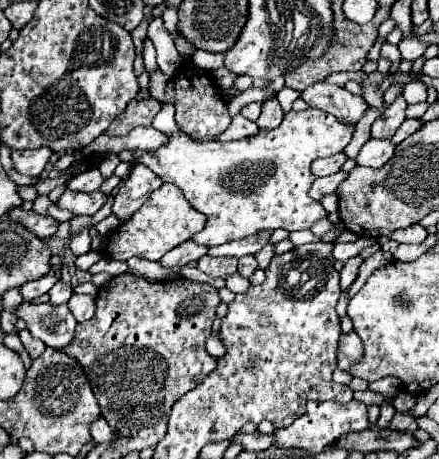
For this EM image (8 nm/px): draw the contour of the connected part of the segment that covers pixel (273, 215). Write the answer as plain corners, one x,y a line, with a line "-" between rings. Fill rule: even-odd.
306,109
306,111
290,111
284,115
284,121
276,129
262,129
258,135
242,139
242,141
196,141
188,135
172,135
170,143
166,147
160,147
158,151
136,151
138,163
144,163
150,167
164,183
174,183
182,189
188,203
206,215
206,225
200,233
192,237
194,243
200,243
204,247
222,245
228,241
246,239
258,231
274,231
278,227
288,231
298,229
310,229
320,219
328,217
328,211
310,199
308,189
314,183
314,175
310,171
310,163
318,157
328,157
334,153
344,151
344,147
352,139
352,129
340,123
334,115
318,109
-
258,165
272,167
270,173
264,177
264,169

